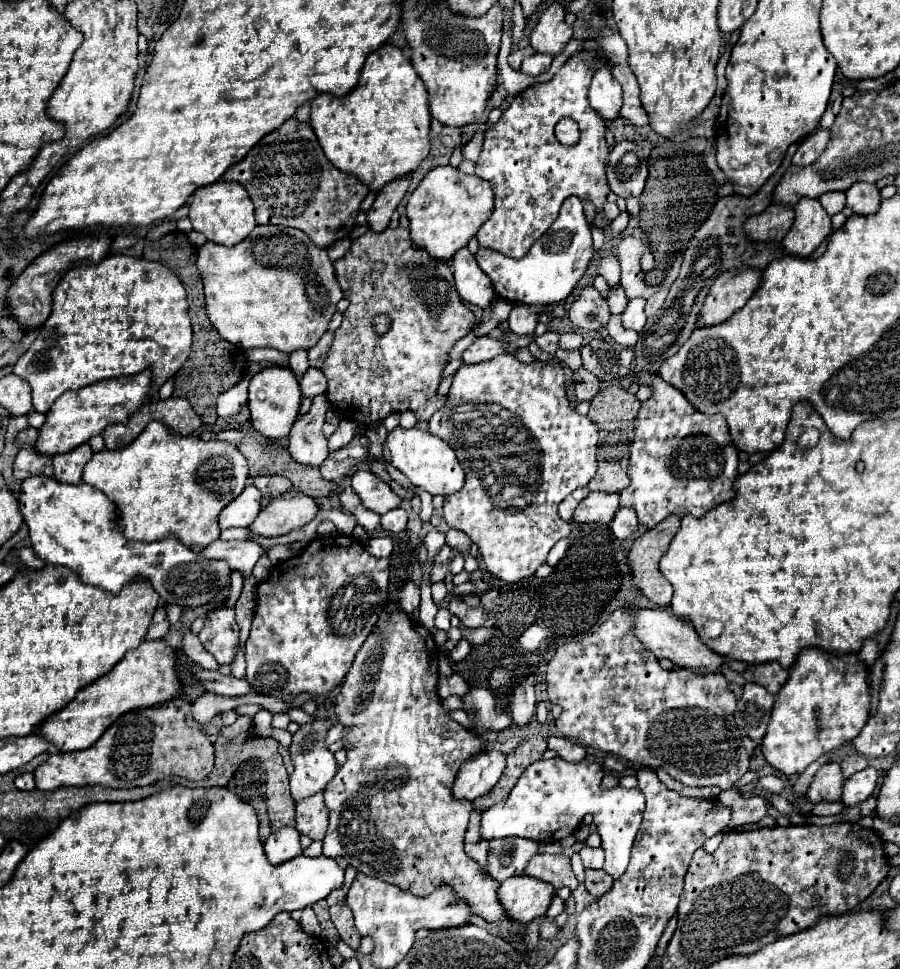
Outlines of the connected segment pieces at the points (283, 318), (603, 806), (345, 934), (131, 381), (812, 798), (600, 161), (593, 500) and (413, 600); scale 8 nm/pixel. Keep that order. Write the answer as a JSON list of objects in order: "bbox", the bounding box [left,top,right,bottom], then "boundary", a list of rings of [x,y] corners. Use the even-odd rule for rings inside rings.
[{"bbox":[196,225,342,353],"boundary":[[[258,225],[252,237],[230,249],[206,241],[198,249],[196,265],[204,283],[206,313],[210,323],[220,337],[242,349],[270,347],[292,353],[296,349],[312,347],[326,333],[336,311],[336,303],[342,299],[342,291],[334,275],[334,263],[330,261],[326,249],[316,247],[306,233],[286,235],[284,229],[276,225]]]},{"bbox":[480,757,644,879],"boundary":[[[560,757],[554,759],[540,759],[532,763],[514,789],[510,791],[510,797],[482,813],[480,821],[480,835],[486,841],[500,839],[500,837],[526,837],[532,841],[546,841],[546,839],[562,839],[568,837],[580,823],[582,817],[592,813],[594,825],[598,831],[608,831],[608,835],[602,837],[602,849],[606,853],[604,871],[618,879],[630,861],[630,847],[634,843],[634,837],[642,823],[644,813],[644,795],[638,789],[600,789],[600,781],[604,777],[604,771],[594,761],[580,761],[570,763]]]},{"bbox":[330,905,360,949],"boundary":[[[336,905],[336,907],[330,909],[330,915],[332,915],[332,921],[334,921],[336,929],[338,929],[340,939],[342,939],[348,947],[358,949],[358,945],[360,945],[360,935],[358,935],[358,931],[356,931],[356,927],[354,927],[354,917],[352,917],[350,907],[348,907],[348,905]]]},{"bbox":[34,371,154,455],"boundary":[[[142,371],[132,377],[98,381],[78,391],[66,391],[66,395],[60,395],[54,407],[50,407],[50,411],[46,413],[46,423],[40,427],[40,437],[34,447],[40,453],[48,455],[66,453],[86,443],[90,437],[100,435],[106,425],[126,423],[126,419],[150,399],[150,387],[154,387],[154,379],[150,379],[150,375],[152,371]]]},{"bbox":[806,761,842,803],"boundary":[[[830,761],[818,769],[814,775],[814,781],[806,793],[806,799],[810,803],[818,801],[838,801],[842,795],[842,771],[838,761]]]},{"bbox":[476,51,610,257],"boundary":[[[580,51],[580,53],[572,55],[566,61],[566,65],[562,65],[562,69],[550,81],[532,85],[532,87],[524,89],[522,93],[518,93],[512,99],[510,107],[494,123],[494,127],[490,127],[486,131],[484,147],[476,161],[476,175],[492,183],[494,211],[476,235],[478,243],[482,247],[494,249],[508,257],[526,255],[530,245],[554,223],[554,219],[560,213],[562,201],[570,195],[576,195],[580,199],[584,199],[584,197],[592,199],[592,203],[596,207],[596,223],[600,227],[604,227],[602,205],[606,203],[606,195],[610,193],[610,187],[606,183],[606,167],[604,167],[604,161],[608,155],[606,153],[608,147],[606,147],[606,139],[604,139],[606,123],[602,121],[602,117],[598,117],[598,113],[594,113],[594,109],[590,107],[590,101],[588,101],[588,87],[590,87],[590,79],[592,79],[592,73],[596,67],[598,67],[598,57],[592,51]],[[562,117],[572,117],[574,121],[580,123],[580,141],[572,147],[562,145],[554,137],[554,125]]]},{"bbox":[574,491,618,523],"boundary":[[[592,491],[574,511],[576,523],[610,523],[618,511],[618,495]]]},{"bbox":[394,583,420,617],"boundary":[[[406,583],[394,599],[400,601],[401,608],[411,617],[420,605],[420,589],[414,583]]]}]

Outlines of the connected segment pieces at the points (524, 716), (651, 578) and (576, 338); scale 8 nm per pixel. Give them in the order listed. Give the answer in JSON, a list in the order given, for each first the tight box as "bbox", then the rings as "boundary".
[{"bbox":[510,677,536,727],"boundary":[[[526,677],[510,697],[512,721],[518,727],[528,725],[536,715],[536,697],[534,697],[534,677]]]},{"bbox":[626,515,680,607],"boundary":[[[672,515],[668,519],[664,519],[662,523],[658,523],[658,527],[654,529],[648,529],[646,533],[642,533],[640,537],[634,539],[628,555],[626,555],[626,563],[630,567],[630,579],[634,581],[636,589],[642,591],[654,605],[660,605],[660,607],[666,607],[670,605],[670,599],[672,599],[672,587],[670,583],[660,575],[658,571],[658,561],[662,559],[662,555],[668,551],[668,545],[672,541],[672,537],[678,533],[678,527],[680,527],[680,517]]]},{"bbox":[558,331,584,351],"boundary":[[[568,331],[568,333],[562,333],[560,335],[560,343],[558,345],[564,351],[580,351],[584,347],[584,339],[576,331]]]}]

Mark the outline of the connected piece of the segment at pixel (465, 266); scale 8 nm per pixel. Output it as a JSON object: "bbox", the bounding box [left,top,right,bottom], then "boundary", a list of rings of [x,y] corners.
{"bbox":[452,247,494,309],"boundary":[[[462,247],[462,251],[456,251],[452,259],[452,271],[456,279],[456,289],[460,297],[468,303],[474,303],[482,309],[488,307],[490,299],[494,297],[494,287],[486,273],[480,271],[474,255],[468,247]]]}

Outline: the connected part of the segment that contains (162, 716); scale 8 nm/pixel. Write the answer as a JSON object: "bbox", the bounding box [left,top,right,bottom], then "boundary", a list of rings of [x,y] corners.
{"bbox":[34,699,214,791],"boundary":[[[170,699],[166,703],[154,705],[154,707],[146,707],[146,709],[134,709],[130,713],[120,715],[106,731],[104,735],[88,749],[84,751],[76,751],[76,753],[58,753],[58,755],[50,755],[50,759],[46,763],[42,763],[36,771],[34,771],[34,781],[36,781],[36,789],[40,791],[54,791],[58,787],[94,787],[94,785],[102,785],[102,787],[142,787],[142,785],[150,785],[162,777],[168,775],[178,775],[178,777],[186,777],[190,781],[202,781],[210,769],[214,765],[214,745],[210,743],[208,735],[202,731],[202,725],[192,717],[192,705],[184,699]]]}

